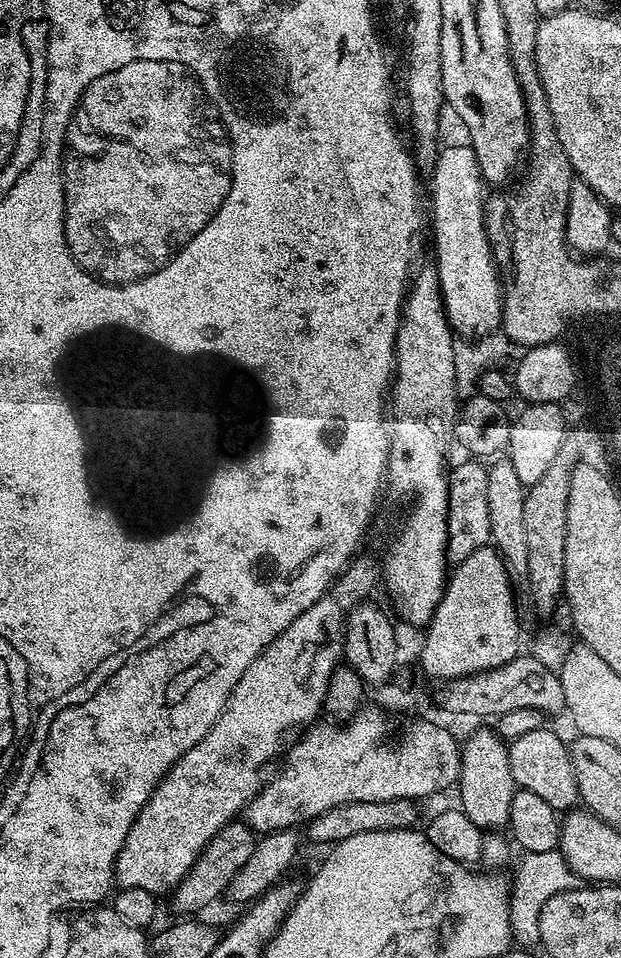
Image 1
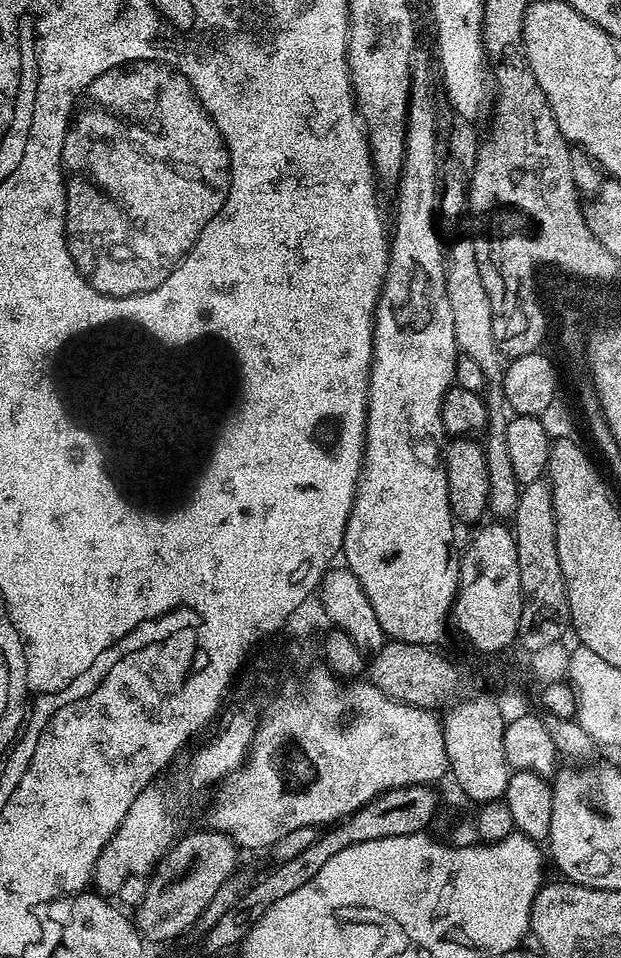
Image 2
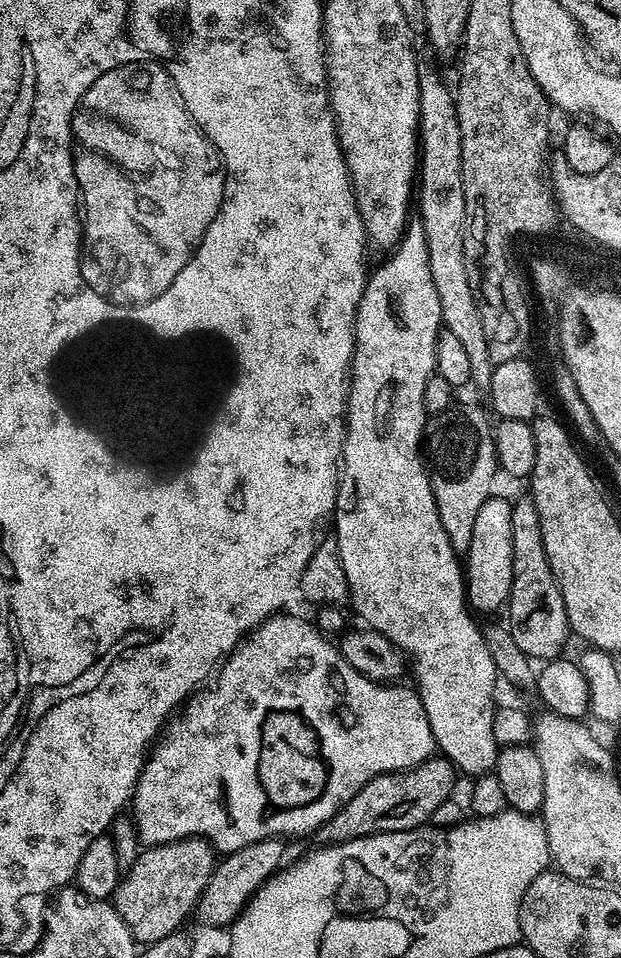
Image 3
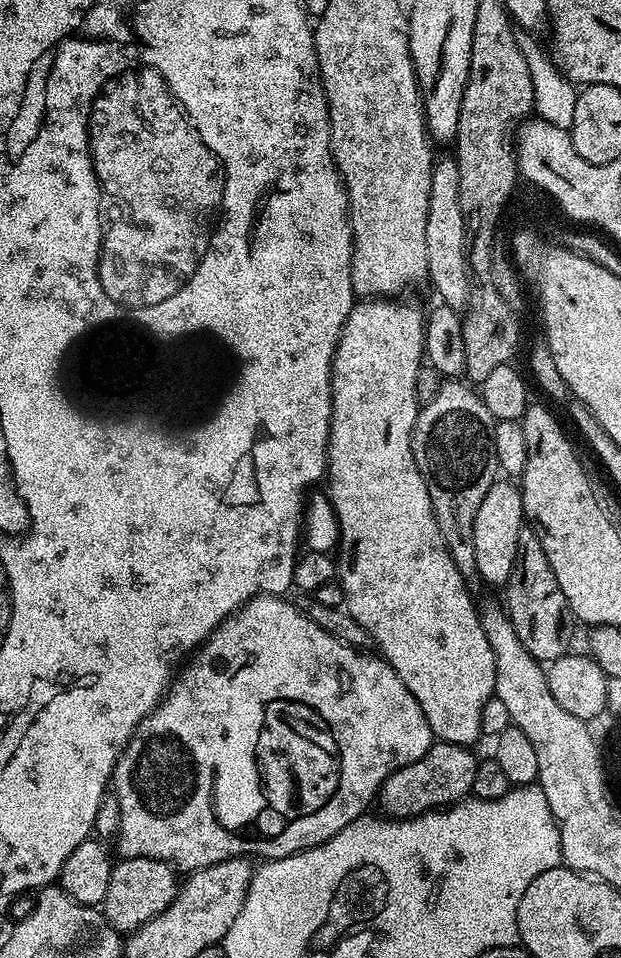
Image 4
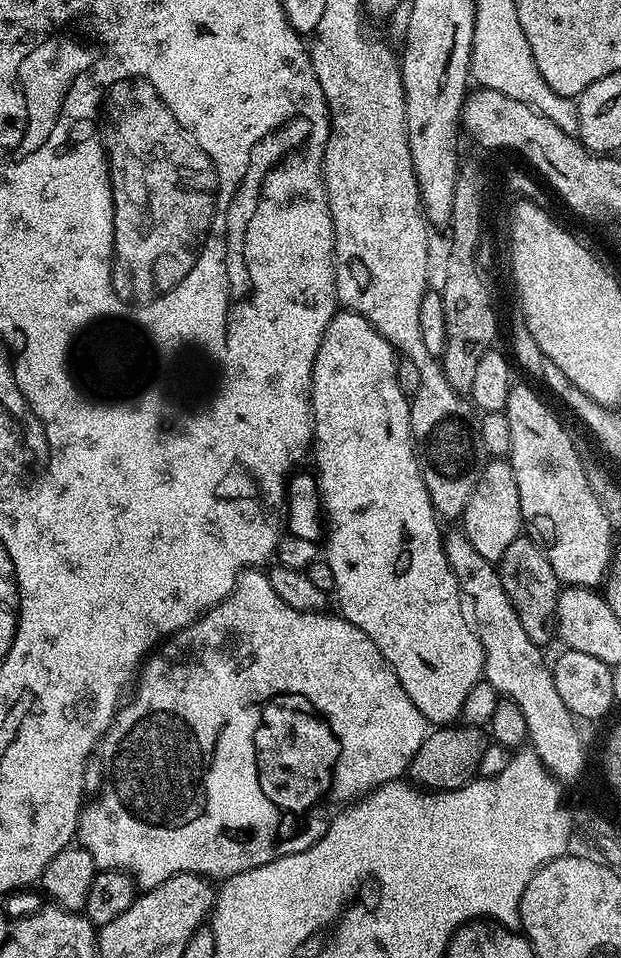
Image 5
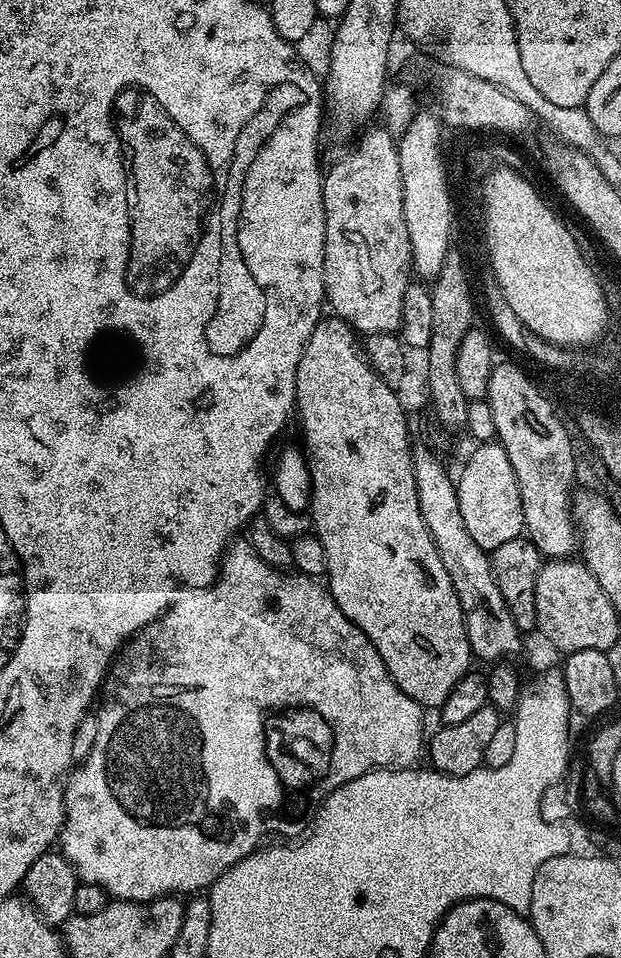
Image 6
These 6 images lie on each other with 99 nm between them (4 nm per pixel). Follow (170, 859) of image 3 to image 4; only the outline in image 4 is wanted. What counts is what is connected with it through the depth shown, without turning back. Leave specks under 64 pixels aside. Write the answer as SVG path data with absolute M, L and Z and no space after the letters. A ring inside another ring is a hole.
M126 856L117 859L112 866L110 886L106 886L106 898L102 911L106 922L115 932L131 934L136 932L150 918L162 914L174 902L178 891L177 869L164 860L151 860L141 856Z

